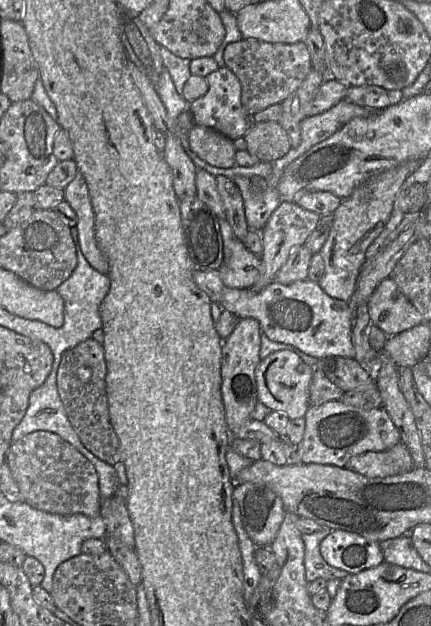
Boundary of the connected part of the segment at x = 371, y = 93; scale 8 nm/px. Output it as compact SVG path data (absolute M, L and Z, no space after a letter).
M350 86L346 98L364 108L384 110L403 101L402 90L386 90L378 86Z

